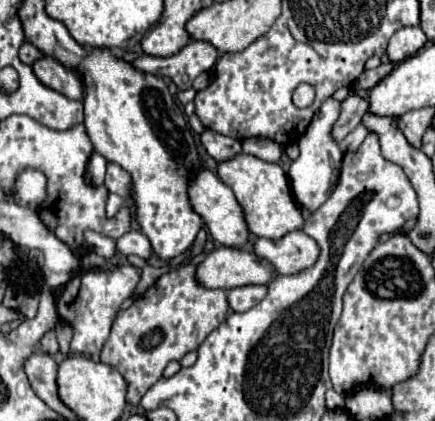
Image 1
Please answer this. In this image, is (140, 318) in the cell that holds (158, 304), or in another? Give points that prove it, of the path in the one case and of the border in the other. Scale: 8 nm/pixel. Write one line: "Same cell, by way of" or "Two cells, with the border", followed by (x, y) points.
Same cell, by way of (153, 319)

